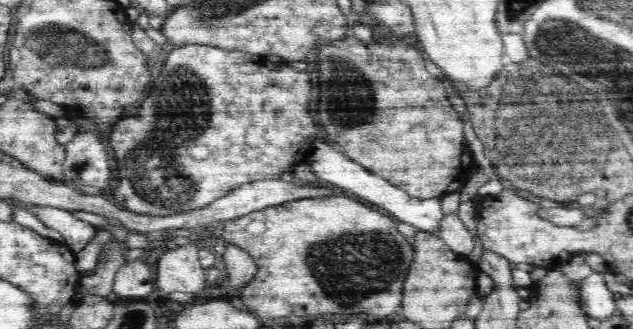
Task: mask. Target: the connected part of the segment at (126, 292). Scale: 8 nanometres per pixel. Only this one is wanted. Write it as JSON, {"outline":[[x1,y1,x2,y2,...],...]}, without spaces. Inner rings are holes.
{"outline":[[135,260,122,265,116,272,113,291,118,296,138,298,148,296,155,286,148,263]]}

